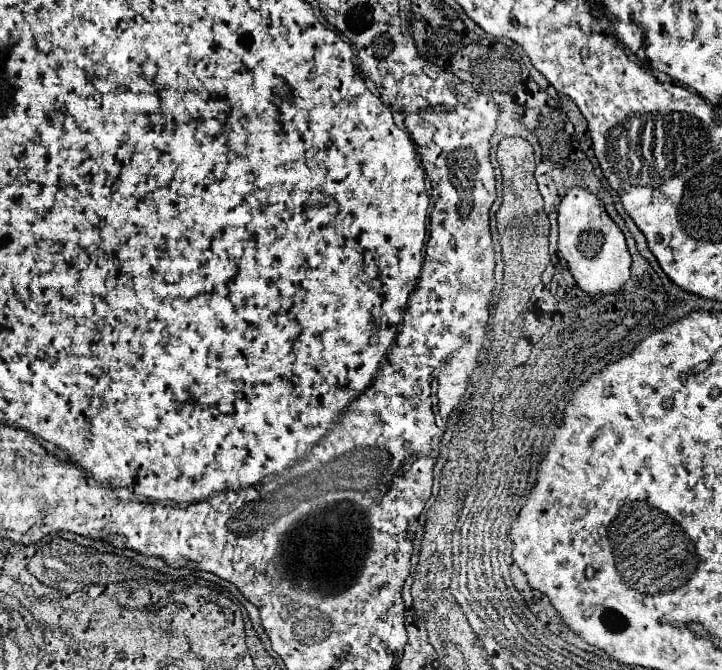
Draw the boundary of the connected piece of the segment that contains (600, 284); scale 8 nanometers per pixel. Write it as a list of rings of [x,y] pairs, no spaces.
[[[577,186],[569,188],[559,204],[559,220],[557,222],[559,222],[559,252],[567,260],[569,270],[583,292],[587,292],[587,294],[611,294],[611,292],[617,292],[629,280],[631,254],[627,250],[625,236],[619,230],[619,226],[611,220],[603,202],[595,194],[591,194],[585,188],[577,188]]]

